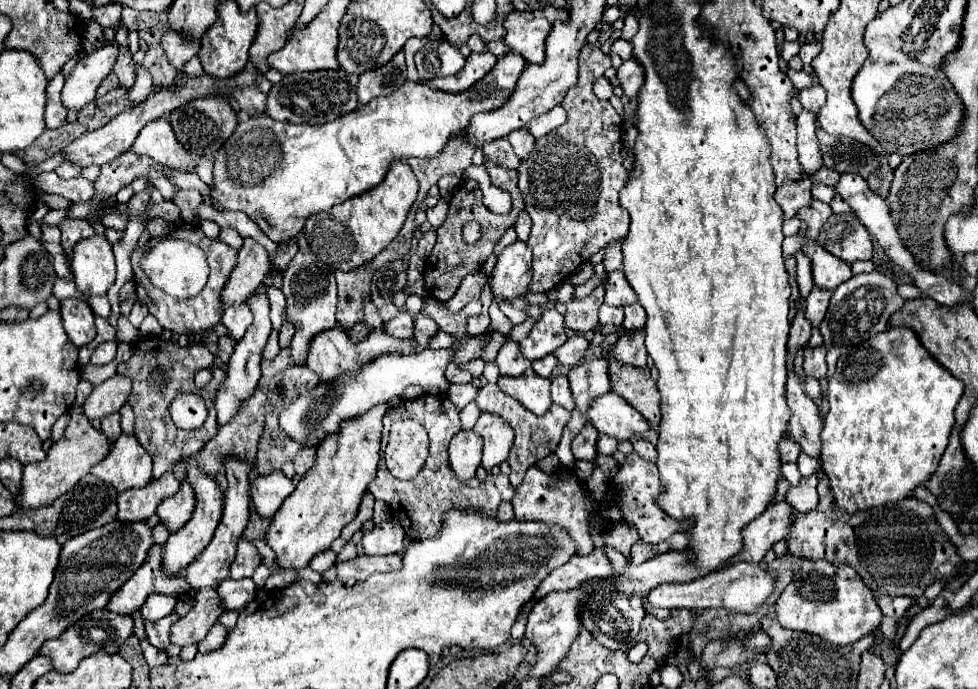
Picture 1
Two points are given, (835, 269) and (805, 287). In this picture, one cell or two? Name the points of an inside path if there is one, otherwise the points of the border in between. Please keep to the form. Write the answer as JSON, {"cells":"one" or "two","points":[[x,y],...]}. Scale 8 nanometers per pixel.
{"cells":"two","points":[[803,251],[804,254],[807,254],[809,256],[809,259],[811,260],[812,276],[815,285]]}

